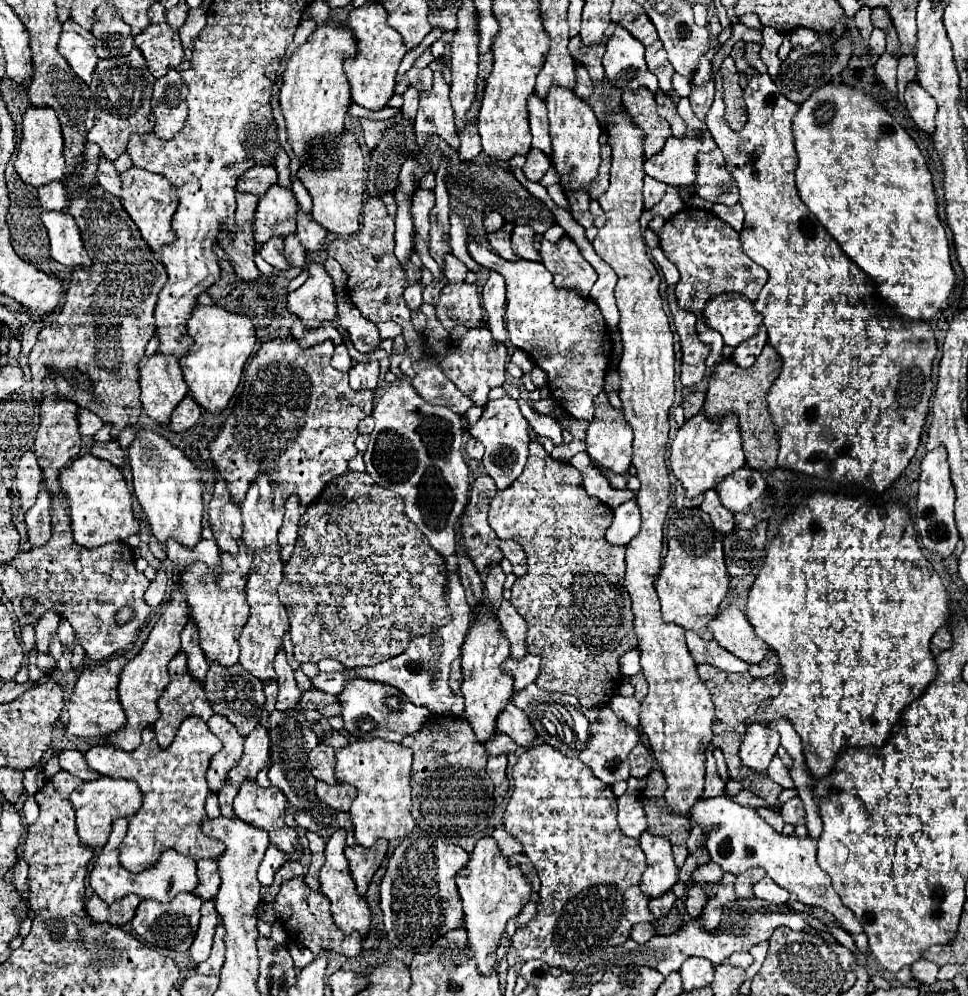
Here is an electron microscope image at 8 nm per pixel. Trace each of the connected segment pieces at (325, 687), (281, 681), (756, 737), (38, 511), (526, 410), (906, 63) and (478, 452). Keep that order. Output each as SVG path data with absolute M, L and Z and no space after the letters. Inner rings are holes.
M318 672L312 678L312 686L326 694L340 694L344 690L344 682L346 682L344 676L336 672Z
M282 650L276 654L274 670L278 674L278 702L276 702L276 710L280 710L280 712L296 710L298 708L298 698L300 698L302 692L296 686L294 670L288 666L286 654Z
M752 724L746 730L746 738L740 746L742 766L752 772L766 772L770 760L780 746L780 734L764 724Z
M42 482L36 504L24 516L28 528L28 542L32 546L44 546L50 540L50 494Z
M522 398L517 400L523 416L528 420L530 427L541 437L547 437L553 440L553 444L562 443L562 429L560 424L546 415L546 419L541 419L541 415L528 405L527 401Z
M900 58L898 64L898 98L900 102L904 102L904 88L908 86L908 82L916 80L916 60L914 58Z
M468 438L468 442L464 444L464 450L466 450L466 454L470 456L470 458L474 458L474 460L480 460L482 456L484 456L484 446L482 446L482 442L480 440L476 440L476 438Z

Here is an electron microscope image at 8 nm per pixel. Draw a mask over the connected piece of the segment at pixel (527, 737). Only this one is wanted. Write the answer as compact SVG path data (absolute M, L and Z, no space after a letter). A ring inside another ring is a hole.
M508 704L498 716L498 730L502 734L508 734L518 746L524 748L528 748L536 740L536 732L528 716L522 710L518 710L514 704Z

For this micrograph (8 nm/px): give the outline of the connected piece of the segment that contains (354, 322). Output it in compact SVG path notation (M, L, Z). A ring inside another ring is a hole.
M336 294L338 298L338 322L344 326L352 338L352 344L358 352L370 354L378 350L380 344L380 334L374 322L366 320L358 308L350 300L340 300L344 294Z

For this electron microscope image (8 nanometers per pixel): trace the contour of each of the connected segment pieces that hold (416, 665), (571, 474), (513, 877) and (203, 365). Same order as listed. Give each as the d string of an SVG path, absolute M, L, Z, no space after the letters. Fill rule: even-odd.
M458 574L448 576L446 602L448 602L448 606L450 606L450 610L454 614L450 624L446 624L442 630L436 630L432 634L414 638L404 654L400 654L396 658L390 658L390 660L386 660L382 664L376 664L376 666L354 668L354 670L350 670L350 676L358 674L358 676L368 678L368 680L378 680L378 682L396 686L398 690L402 690L408 696L408 700L412 704L424 706L432 714L461 716L464 711L464 699L462 696L452 694L452 690L448 686L448 678L450 678L450 664L452 664L452 660L456 656L460 656L460 648L462 648L462 642L466 638L466 630L470 630L472 614L470 614L470 606L466 604L464 588L460 584ZM432 668L436 668L438 674L432 674Z
M540 442L528 446L528 462L524 472L506 490L498 492L490 502L490 526L502 540L518 542L528 554L528 572L512 586L512 604L528 622L526 646L530 654L540 654L540 674L536 684L552 692L574 694L584 708L604 706L622 684L618 660L636 648L632 630L632 604L622 584L624 580L624 550L606 542L604 532L612 522L612 510L598 498L586 494L582 474L568 462L552 460Z
M492 836L478 840L474 854L468 860L468 870L470 876L458 876L456 886L464 908L464 928L468 932L470 958L476 962L476 968L482 974L494 974L498 972L496 950L504 936L506 922L510 918L516 918L528 904L532 888L518 868L508 866L508 858L500 854Z
M196 306L192 316L186 322L188 334L194 338L186 358L180 360L190 396L204 410L218 414L228 406L230 396L234 394L246 360L250 358L256 344L256 330L248 316L234 314L218 306Z

